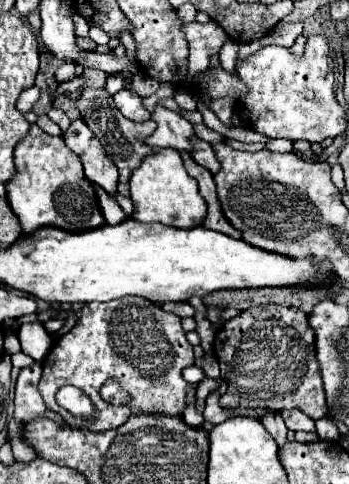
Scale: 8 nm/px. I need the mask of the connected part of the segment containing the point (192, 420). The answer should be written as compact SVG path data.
M191 402L191 408L187 410L187 416L183 416L183 420L189 428L203 428L203 416L195 410L195 402Z

